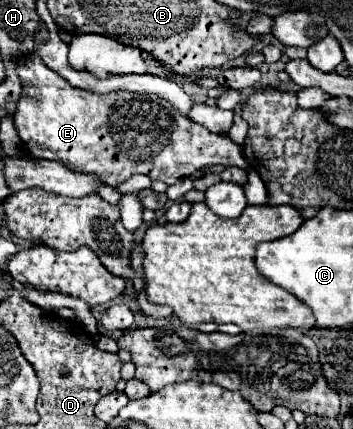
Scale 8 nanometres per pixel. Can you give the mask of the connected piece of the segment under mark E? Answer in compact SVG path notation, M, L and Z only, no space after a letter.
M54 74L54 78L30 78L26 80L22 96L16 108L16 130L24 144L24 150L34 158L56 160L74 172L96 174L102 184L116 188L134 174L146 174L152 180L160 180L172 186L176 180L192 176L204 166L238 166L248 168L242 148L234 144L228 136L216 136L204 126L182 116L170 102L158 98L156 94L134 94L134 92L112 92L94 94L88 90L72 88L68 80Z

